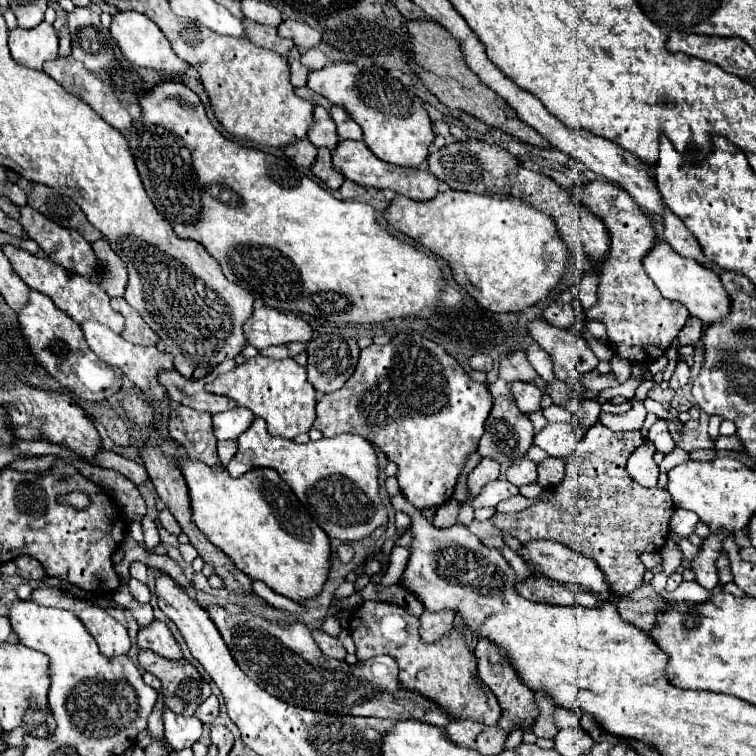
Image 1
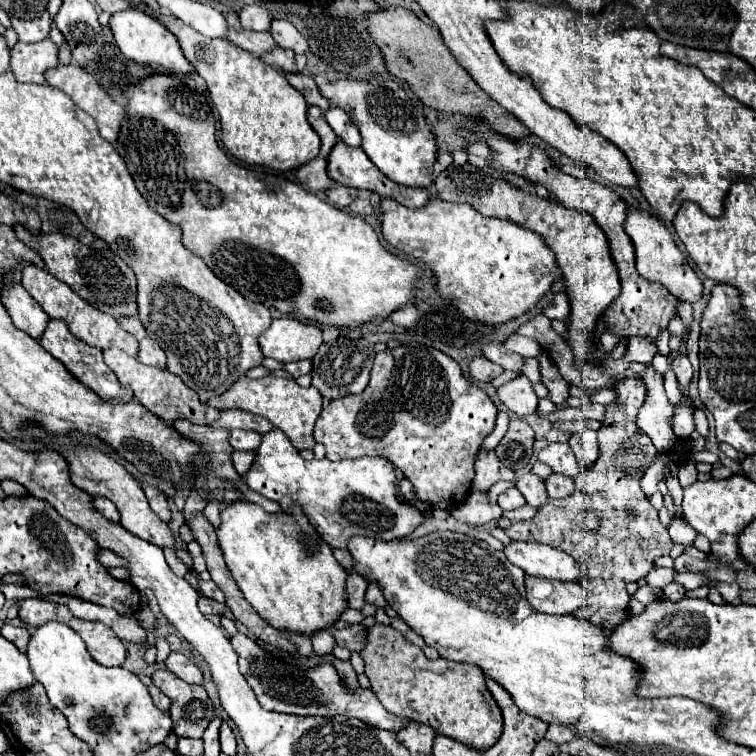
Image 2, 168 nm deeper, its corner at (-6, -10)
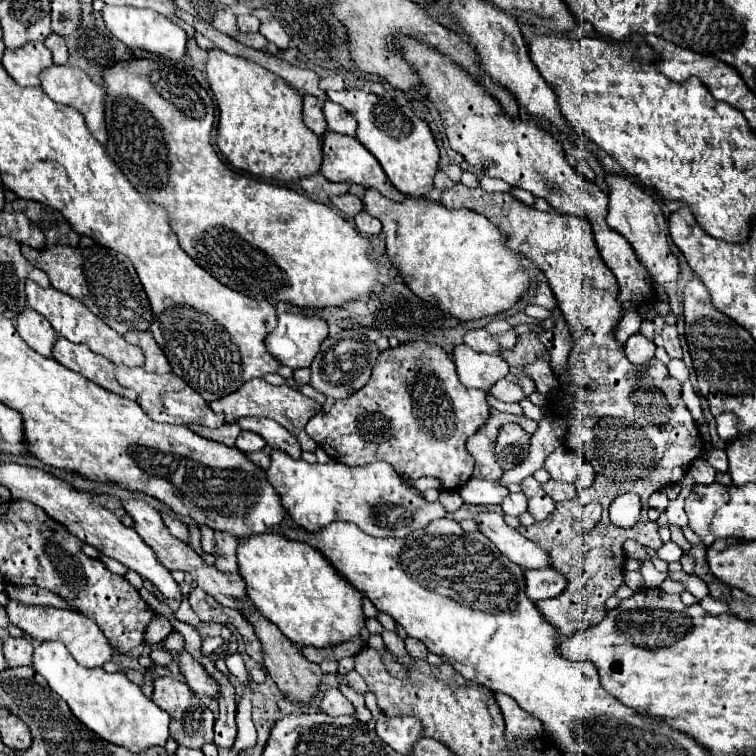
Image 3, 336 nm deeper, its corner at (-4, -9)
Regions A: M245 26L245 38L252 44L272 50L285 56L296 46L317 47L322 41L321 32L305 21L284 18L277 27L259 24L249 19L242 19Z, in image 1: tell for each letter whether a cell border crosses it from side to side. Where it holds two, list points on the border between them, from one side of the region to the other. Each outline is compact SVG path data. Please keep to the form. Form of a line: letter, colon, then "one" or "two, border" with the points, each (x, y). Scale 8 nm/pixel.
A: two, border (277, 27), (276, 32), (282, 37), (290, 39), (295, 46)

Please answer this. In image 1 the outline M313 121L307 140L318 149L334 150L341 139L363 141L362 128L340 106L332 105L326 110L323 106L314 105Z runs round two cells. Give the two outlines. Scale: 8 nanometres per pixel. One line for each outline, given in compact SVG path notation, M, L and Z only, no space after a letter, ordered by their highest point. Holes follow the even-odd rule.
M314 105L313 121L314 125L311 125L307 132L307 140L318 149L334 150L341 139L337 134L336 124L332 121L329 110L323 106Z
M332 105L329 114L334 124L336 124L337 134L340 139L363 141L362 128L352 120L352 117L343 108Z

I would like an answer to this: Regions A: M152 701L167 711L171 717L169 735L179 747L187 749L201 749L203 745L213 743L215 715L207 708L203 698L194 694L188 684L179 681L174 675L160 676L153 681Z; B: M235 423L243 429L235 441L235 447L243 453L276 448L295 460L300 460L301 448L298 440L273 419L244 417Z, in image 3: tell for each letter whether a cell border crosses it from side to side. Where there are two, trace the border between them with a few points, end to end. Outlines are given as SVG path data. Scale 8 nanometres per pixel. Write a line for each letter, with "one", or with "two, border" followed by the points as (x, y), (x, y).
A: one
B: two, border (243, 430), (251, 430), (259, 434), (268, 448)

